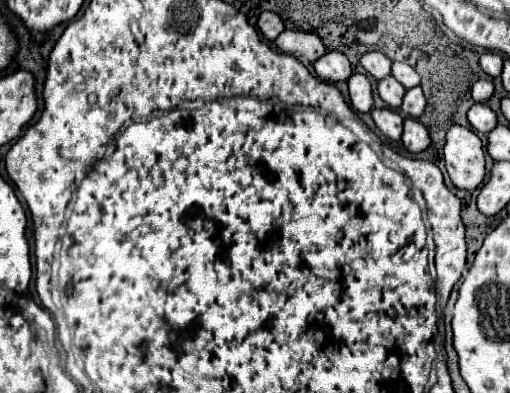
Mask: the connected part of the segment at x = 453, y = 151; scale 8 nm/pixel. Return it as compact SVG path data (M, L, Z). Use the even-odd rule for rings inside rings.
M454 124L448 130L444 162L456 188L476 190L484 180L484 148L480 138L470 128Z

